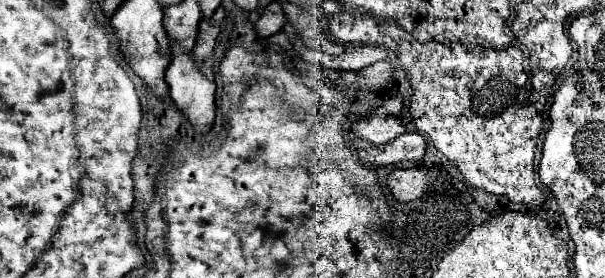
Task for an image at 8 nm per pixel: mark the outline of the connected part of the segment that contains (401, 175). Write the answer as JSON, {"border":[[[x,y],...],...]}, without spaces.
{"border":[[[396,169],[388,177],[388,187],[400,201],[420,199],[428,189],[428,177],[422,169]]]}

